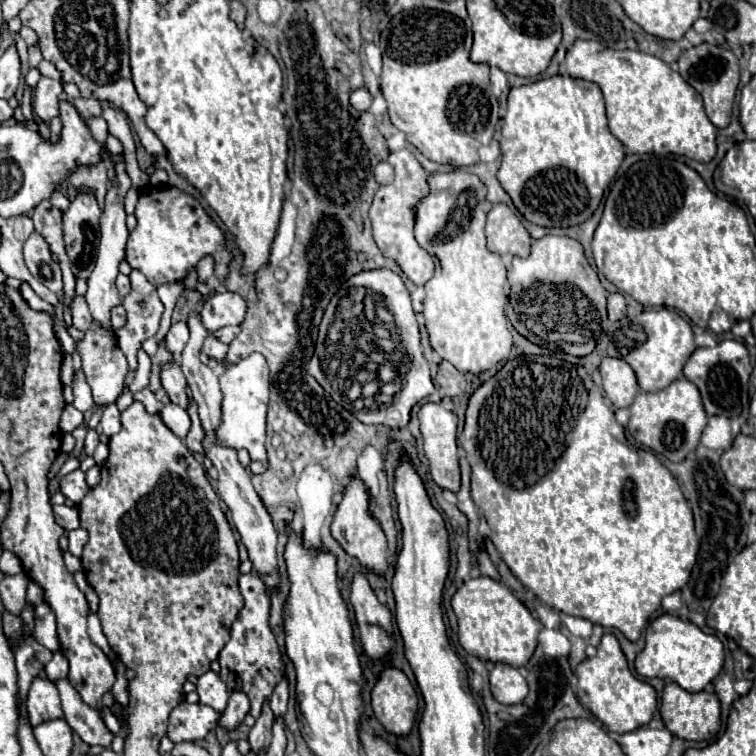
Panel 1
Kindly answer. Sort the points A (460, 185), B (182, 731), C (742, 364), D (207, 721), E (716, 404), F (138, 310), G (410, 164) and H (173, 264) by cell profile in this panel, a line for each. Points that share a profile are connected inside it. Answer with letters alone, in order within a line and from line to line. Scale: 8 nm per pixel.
A
B D
C E
F
G
H

